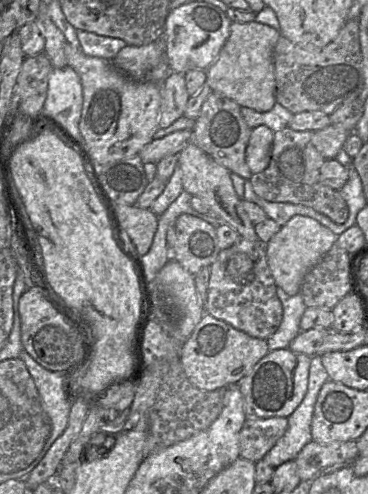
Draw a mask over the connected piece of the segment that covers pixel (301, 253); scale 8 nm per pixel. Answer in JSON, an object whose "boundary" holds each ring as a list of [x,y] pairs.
{"boundary":[[[293,216],[266,244],[267,263],[276,285],[290,296],[300,293],[305,276],[329,252],[337,237],[313,218]]]}

